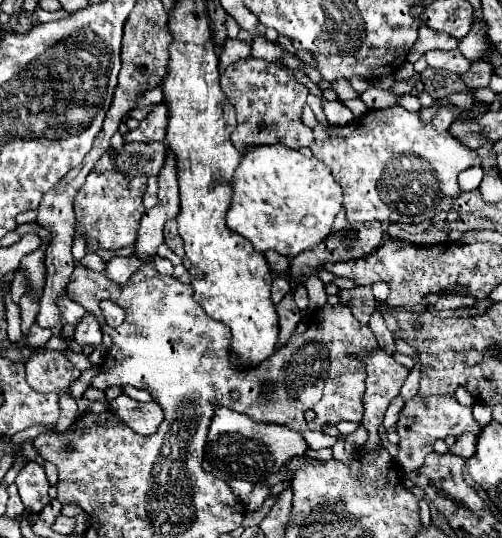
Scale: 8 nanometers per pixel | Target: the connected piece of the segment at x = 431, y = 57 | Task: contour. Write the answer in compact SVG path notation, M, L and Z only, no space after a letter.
M455 49L455 51L429 51L427 63L435 69L445 69L445 71L463 75L465 71L469 71L473 61L463 57L463 53L459 49Z

